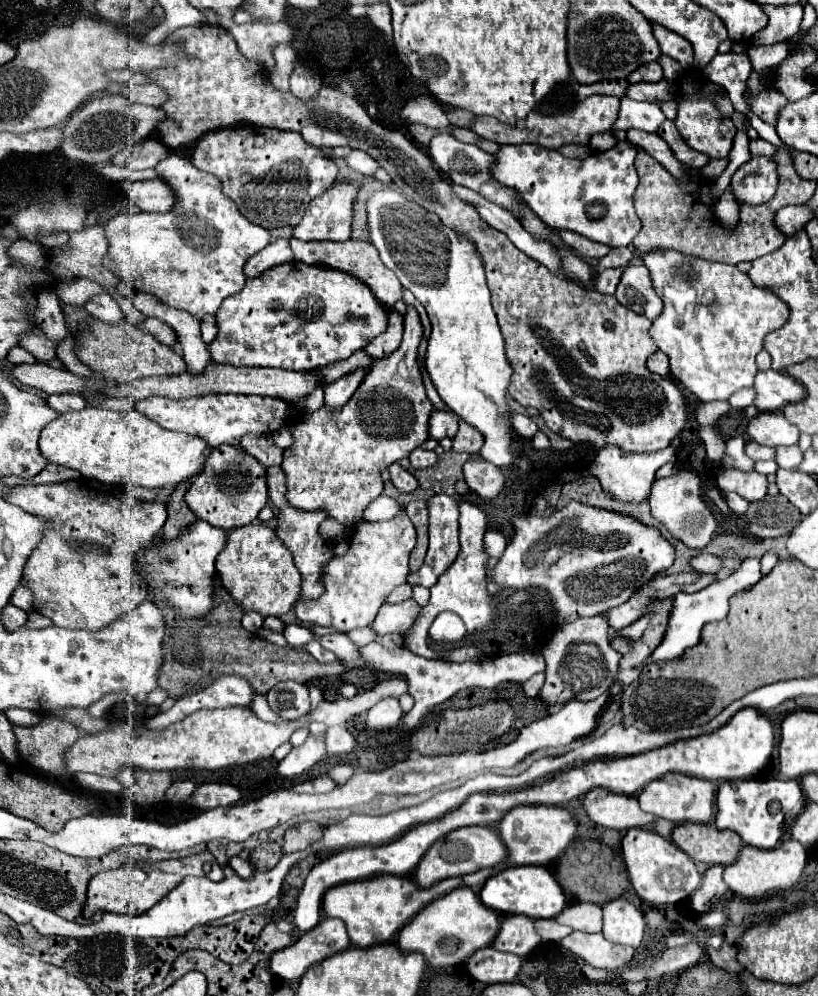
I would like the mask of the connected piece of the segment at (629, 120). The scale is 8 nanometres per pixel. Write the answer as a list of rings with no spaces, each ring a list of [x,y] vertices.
[[[621,98],[621,110],[619,110],[619,118],[617,118],[613,130],[639,128],[645,132],[657,132],[663,122],[665,122],[665,116],[663,116],[659,104]]]

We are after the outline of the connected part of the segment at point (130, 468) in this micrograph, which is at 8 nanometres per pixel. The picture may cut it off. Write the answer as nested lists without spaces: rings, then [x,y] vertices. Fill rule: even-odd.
[[[85,408],[79,412],[67,412],[61,414],[57,420],[49,422],[39,438],[39,448],[43,456],[53,462],[61,464],[73,470],[79,470],[85,478],[93,478],[107,484],[133,484],[143,488],[167,488],[169,492],[183,480],[193,478],[203,470],[205,462],[205,442],[201,438],[195,438],[191,434],[179,434],[161,428],[159,424],[151,422],[147,416],[133,412],[115,412],[105,408]]]

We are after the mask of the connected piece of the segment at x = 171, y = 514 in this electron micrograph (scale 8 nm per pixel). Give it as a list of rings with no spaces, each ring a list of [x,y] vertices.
[[[183,482],[183,486],[179,486],[179,490],[173,490],[169,496],[167,522],[161,530],[163,540],[175,540],[179,534],[183,534],[183,530],[193,526],[197,520],[197,516],[191,512],[191,508],[185,502],[187,486],[189,486],[189,482]]]

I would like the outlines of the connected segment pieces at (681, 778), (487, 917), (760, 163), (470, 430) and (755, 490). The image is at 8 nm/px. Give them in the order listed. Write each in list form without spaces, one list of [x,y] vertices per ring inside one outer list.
[[[665,774],[659,780],[653,780],[645,786],[645,790],[639,794],[641,810],[651,812],[659,818],[671,820],[675,824],[683,822],[709,822],[715,808],[715,796],[717,796],[717,782],[695,778],[687,774]]]
[[[461,886],[425,906],[399,932],[399,948],[403,952],[421,952],[433,968],[451,968],[465,962],[475,950],[489,946],[495,940],[497,932],[499,932],[497,912],[483,906],[471,888]]]
[[[751,156],[731,178],[731,192],[739,204],[761,206],[769,202],[779,186],[777,164],[769,156]]]
[[[467,422],[459,424],[459,432],[453,436],[453,450],[455,452],[479,452],[483,446],[483,434],[475,430],[475,426],[467,426]]]
[[[725,468],[721,470],[717,476],[717,484],[720,491],[737,492],[739,496],[743,496],[749,502],[761,500],[767,494],[767,476],[759,474],[759,472],[741,472],[735,468]]]

